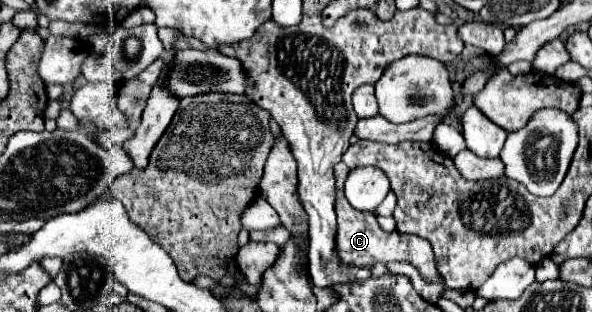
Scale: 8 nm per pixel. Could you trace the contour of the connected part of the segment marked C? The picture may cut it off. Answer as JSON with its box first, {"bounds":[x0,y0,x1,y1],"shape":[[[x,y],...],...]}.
{"bounds":[335,163,443,283],"shape":[[[343,163],[335,165],[335,181],[337,181],[337,201],[335,201],[335,213],[337,213],[337,235],[335,235],[335,251],[343,265],[355,265],[355,267],[373,267],[375,263],[391,263],[391,261],[403,261],[421,273],[421,277],[427,283],[443,283],[443,277],[439,275],[435,267],[435,257],[431,243],[425,241],[419,235],[407,235],[407,233],[387,233],[379,227],[377,215],[369,211],[357,211],[351,205],[347,205],[347,199],[343,195],[343,181],[349,173],[349,167]]]}

